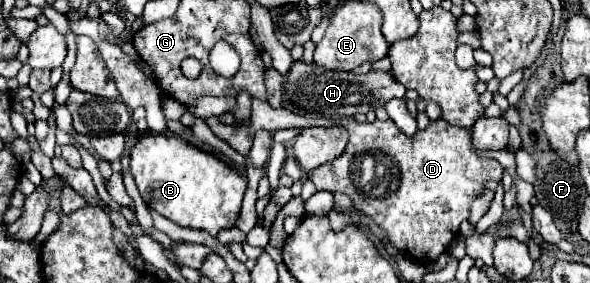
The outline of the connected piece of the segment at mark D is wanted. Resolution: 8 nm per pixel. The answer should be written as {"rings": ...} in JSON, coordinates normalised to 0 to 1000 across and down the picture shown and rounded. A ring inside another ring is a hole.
{"rings":[[[429,346],[424,438],[393,452],[373,438],[366,410],[349,424],[359,466],[383,495],[400,537],[417,551],[427,523],[431,466],[468,466],[478,452],[515,445],[583,445],[593,473],[586,530],[566,572],[536,594],[525,615],[536,671],[580,678],[597,700],[603,742],[624,756],[647,813],[658,820],[661,862],[708,926],[736,926],[756,890],[759,862],[776,834],[776,806],[797,763],[797,721],[824,678],[824,643],[851,636],[851,587],[844,565],[810,551],[800,523],[797,459],[769,445],[753,417],[729,431],[705,488],[681,473],[664,424],[603,431],[600,417],[553,417],[539,403],[495,403],[481,382],[458,382],[451,360]],[[634,551],[671,551],[671,587],[658,594],[637,572]]]}

